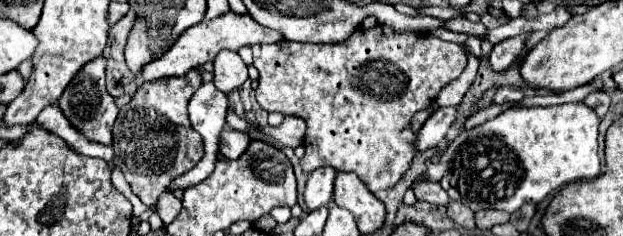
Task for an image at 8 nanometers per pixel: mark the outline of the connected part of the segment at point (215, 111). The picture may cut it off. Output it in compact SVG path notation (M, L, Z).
M202 83L200 89L196 89L196 93L190 97L190 103L188 103L188 113L190 113L190 121L192 121L192 127L202 135L204 139L204 157L202 161L192 169L188 171L184 177L178 177L176 181L172 181L172 185L166 189L168 193L176 191L176 189L186 189L186 187L192 187L200 181L204 181L204 177L208 177L212 173L212 167L216 165L216 155L218 155L218 141L220 141L220 131L224 129L226 125L226 107L228 107L228 97L224 93L220 93L220 89L214 87L214 83Z

